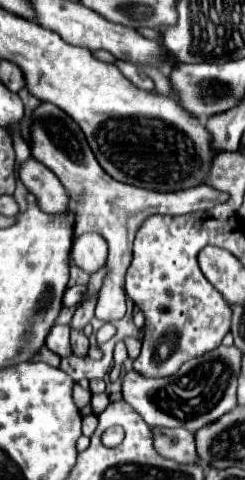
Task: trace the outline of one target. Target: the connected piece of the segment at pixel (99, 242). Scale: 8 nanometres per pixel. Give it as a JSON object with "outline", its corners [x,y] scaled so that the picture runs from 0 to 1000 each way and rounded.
{"outline":[[[347,485],[298,502],[290,540],[355,569],[388,569],[437,544],[437,502],[404,485]]]}

